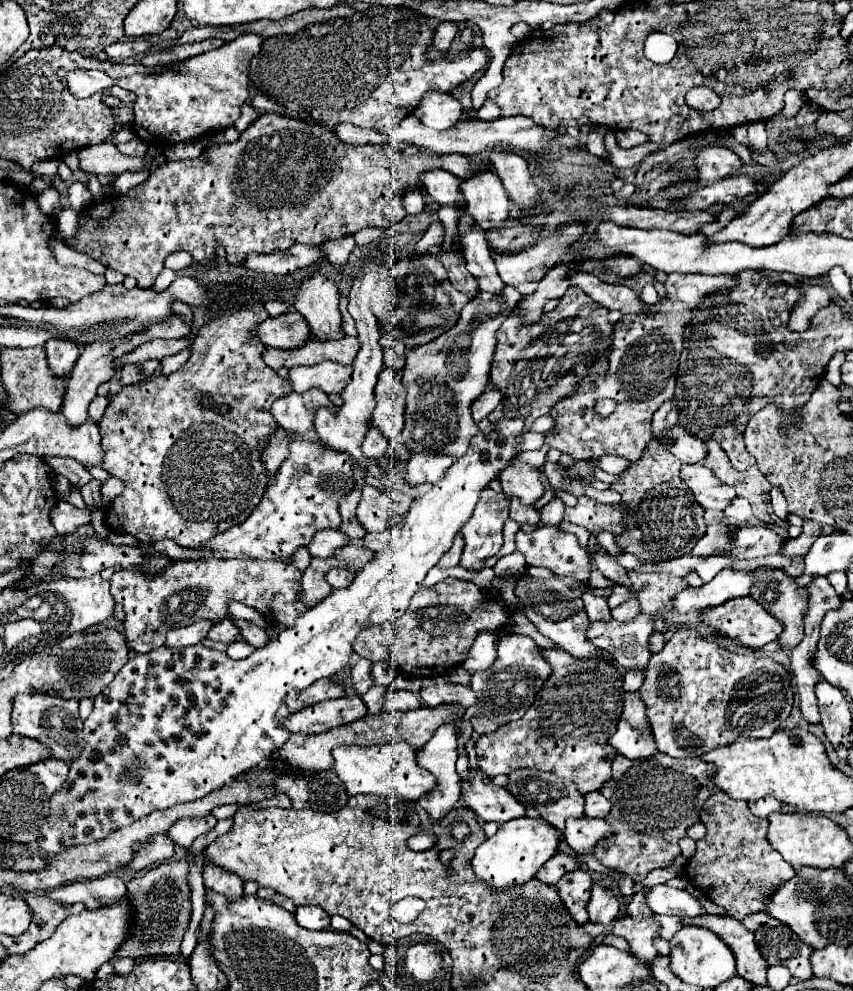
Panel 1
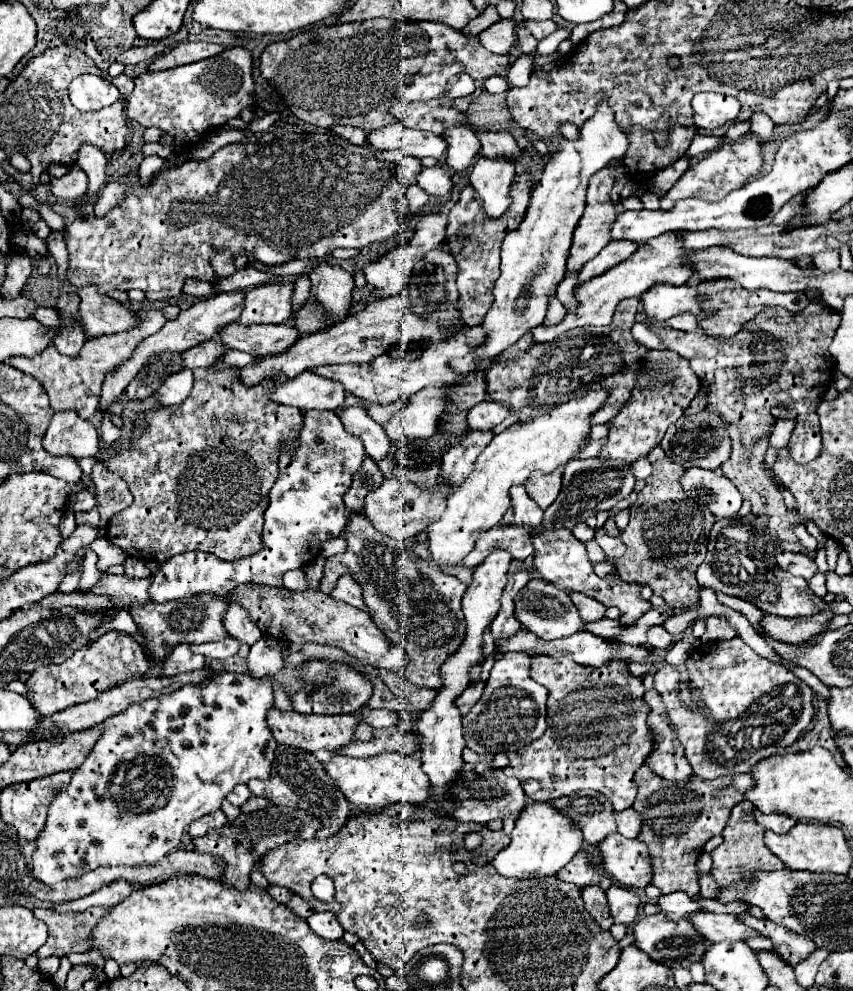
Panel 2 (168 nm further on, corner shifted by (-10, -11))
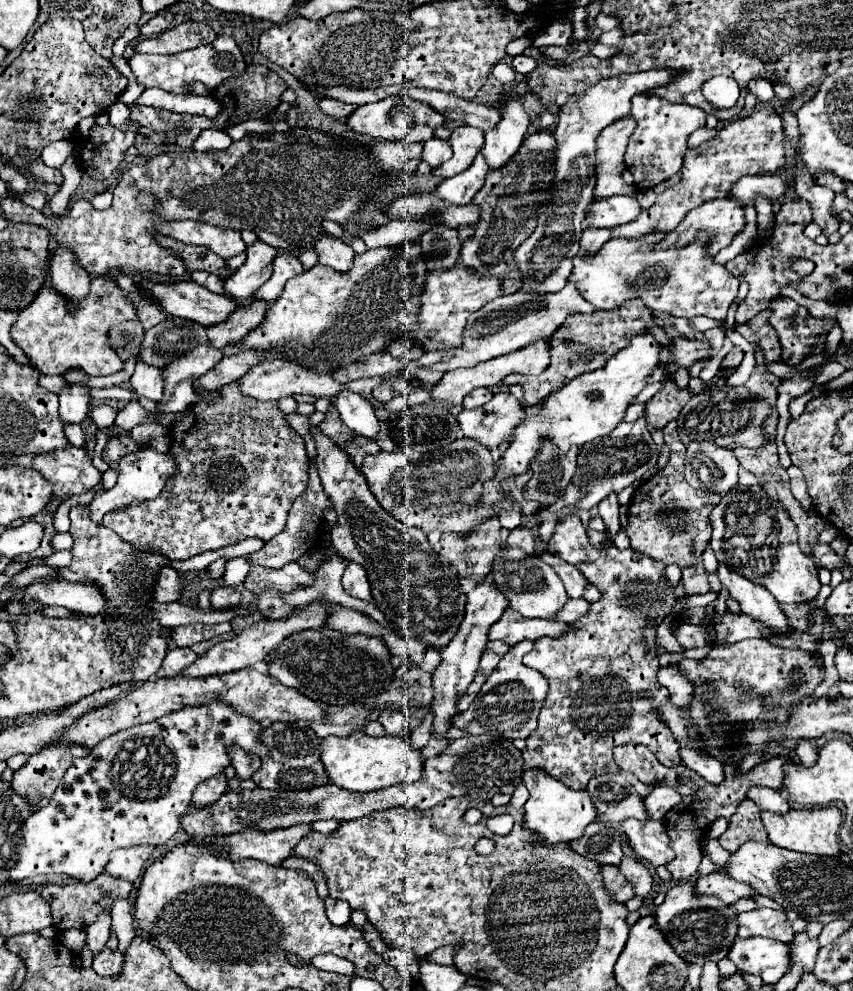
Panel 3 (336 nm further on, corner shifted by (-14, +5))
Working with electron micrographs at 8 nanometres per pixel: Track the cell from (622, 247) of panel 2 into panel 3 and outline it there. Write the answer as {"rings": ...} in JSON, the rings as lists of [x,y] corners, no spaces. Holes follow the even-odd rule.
{"rings":[[[765,106],[761,110],[749,112],[745,118],[731,120],[717,132],[717,138],[703,142],[697,148],[689,148],[681,168],[681,182],[667,188],[665,194],[661,194],[649,210],[643,210],[635,222],[611,230],[613,238],[637,238],[653,228],[669,232],[685,218],[689,210],[697,208],[699,204],[715,198],[727,198],[739,178],[747,174],[773,174],[781,170],[785,166],[785,158],[787,152],[783,146],[781,116],[775,108]]]}

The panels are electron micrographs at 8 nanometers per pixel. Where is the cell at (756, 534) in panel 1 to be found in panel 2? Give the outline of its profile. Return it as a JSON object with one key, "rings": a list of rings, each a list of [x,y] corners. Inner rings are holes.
{"rings":[[[781,546],[775,548],[775,564],[787,572],[791,572],[793,576],[801,576],[805,580],[809,580],[815,572],[817,572],[817,566],[815,562],[807,556],[807,554],[801,554],[801,552],[785,552]]]}

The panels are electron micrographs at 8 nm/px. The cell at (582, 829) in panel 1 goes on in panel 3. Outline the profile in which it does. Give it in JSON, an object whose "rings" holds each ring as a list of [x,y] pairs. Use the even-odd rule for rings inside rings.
{"rings":[[[625,820],[621,828],[627,834],[629,846],[633,848],[637,858],[649,862],[651,866],[669,864],[675,858],[675,852],[669,846],[669,834],[667,834],[665,822]]]}

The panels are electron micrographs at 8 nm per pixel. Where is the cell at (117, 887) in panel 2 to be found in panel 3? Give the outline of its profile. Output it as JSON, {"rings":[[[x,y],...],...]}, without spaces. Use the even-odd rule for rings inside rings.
{"rings":[[[135,846],[135,848],[127,848],[127,850],[115,850],[111,854],[111,860],[109,860],[105,872],[111,876],[119,876],[123,880],[135,882],[141,876],[153,850],[155,850],[155,846]]]}

